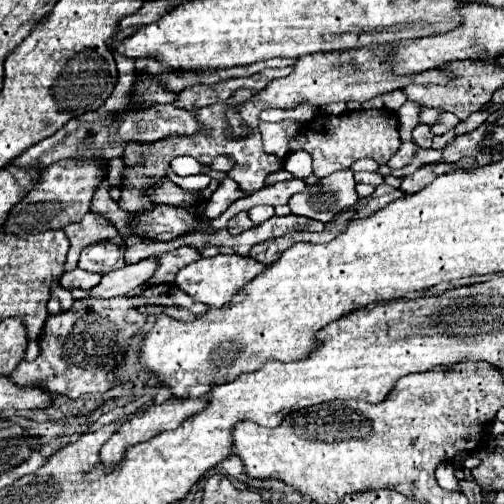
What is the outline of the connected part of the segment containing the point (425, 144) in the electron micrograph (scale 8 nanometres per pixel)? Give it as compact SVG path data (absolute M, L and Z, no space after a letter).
M419 124L413 130L413 142L417 142L421 148L431 148L431 128L427 124Z

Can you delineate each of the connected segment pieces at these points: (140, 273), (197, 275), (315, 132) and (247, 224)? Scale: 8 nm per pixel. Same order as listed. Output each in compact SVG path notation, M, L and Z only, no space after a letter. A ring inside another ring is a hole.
M147 258L133 266L125 266L121 270L113 270L103 276L103 280L91 288L87 294L93 298L113 298L113 296L125 296L137 286L143 286L155 272L155 260Z
M219 254L219 256L213 256L213 258L201 258L201 260L185 266L185 268L181 268L177 272L175 284L177 284L179 290L189 294L193 300L203 302L211 308L219 308L219 306L227 304L231 300L231 296L243 288L243 284L253 280L257 274L261 274L263 268L265 268L265 264L253 260L251 256L243 258L243 256L237 256L237 254L233 254L233 256Z
M359 110L345 112L341 116L317 116L311 124L301 126L299 136L291 142L291 152L307 150L313 156L313 174L323 178L337 170L349 168L359 158L373 158L377 164L387 164L387 160L399 148L397 116L389 110Z
M239 212L235 218L231 218L231 220L229 220L227 230L229 230L229 232L233 232L233 234L241 234L241 232L245 232L245 230L253 228L253 226L255 226L255 224L249 220L249 214L247 214L247 212Z

